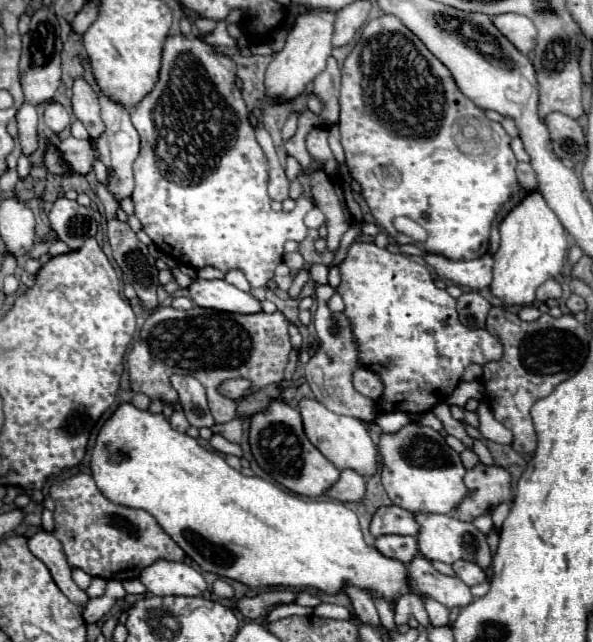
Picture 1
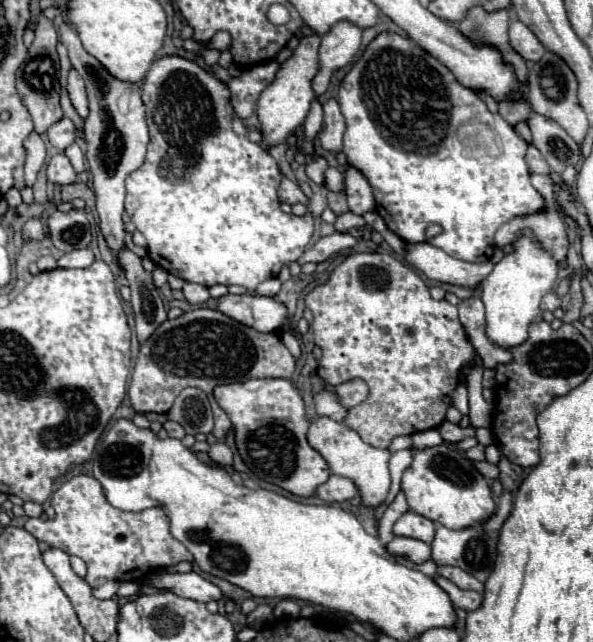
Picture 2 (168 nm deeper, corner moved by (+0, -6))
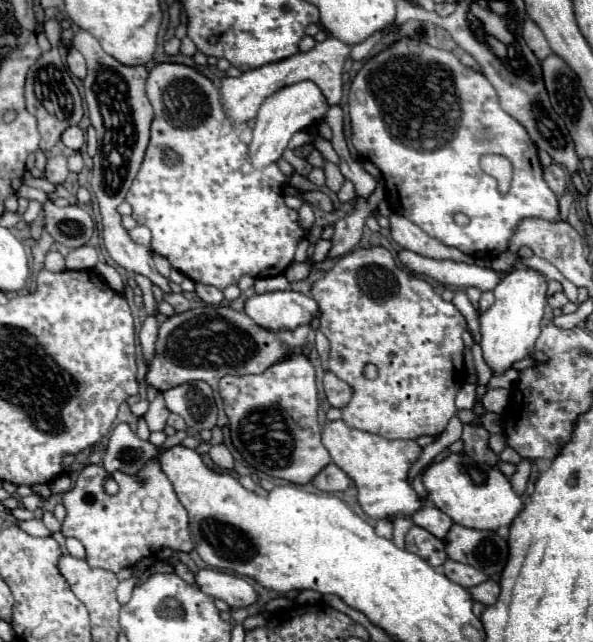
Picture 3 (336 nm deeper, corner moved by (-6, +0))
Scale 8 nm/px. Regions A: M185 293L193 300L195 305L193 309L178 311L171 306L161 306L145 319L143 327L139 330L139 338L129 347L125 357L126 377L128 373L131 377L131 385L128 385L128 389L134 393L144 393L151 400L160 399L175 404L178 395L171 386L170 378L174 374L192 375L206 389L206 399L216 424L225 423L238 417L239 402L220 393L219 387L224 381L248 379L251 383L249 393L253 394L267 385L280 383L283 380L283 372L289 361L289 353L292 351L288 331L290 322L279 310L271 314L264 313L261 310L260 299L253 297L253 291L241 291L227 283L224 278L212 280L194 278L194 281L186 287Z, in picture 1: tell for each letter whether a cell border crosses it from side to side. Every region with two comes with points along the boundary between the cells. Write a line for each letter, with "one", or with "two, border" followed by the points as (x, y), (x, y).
A: two, border (195, 306), (198, 305), (235, 313), (261, 311)

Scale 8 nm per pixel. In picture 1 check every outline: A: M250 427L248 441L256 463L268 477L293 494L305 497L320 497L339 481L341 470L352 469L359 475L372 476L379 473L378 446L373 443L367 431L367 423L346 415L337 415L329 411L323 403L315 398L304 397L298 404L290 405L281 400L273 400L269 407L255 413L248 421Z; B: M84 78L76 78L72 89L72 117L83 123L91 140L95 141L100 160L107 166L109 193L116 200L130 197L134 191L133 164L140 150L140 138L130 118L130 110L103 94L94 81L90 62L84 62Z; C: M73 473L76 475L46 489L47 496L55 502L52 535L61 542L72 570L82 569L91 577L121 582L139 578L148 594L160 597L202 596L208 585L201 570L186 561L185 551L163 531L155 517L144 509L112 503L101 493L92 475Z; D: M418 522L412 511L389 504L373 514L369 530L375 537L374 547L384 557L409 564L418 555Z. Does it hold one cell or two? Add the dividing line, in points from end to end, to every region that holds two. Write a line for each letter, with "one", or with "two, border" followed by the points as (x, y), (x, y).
A: two, border (296, 406), (301, 417), (303, 432), (308, 440), (340, 470)
B: two, border (85, 78), (98, 97), (99, 112), (103, 122), (103, 132), (94, 140)
C: two, border (185, 561), (157, 559), (148, 564), (141, 571), (139, 577)
D: two, border (415, 536), (383, 534), (376, 538)

